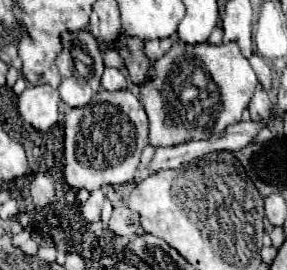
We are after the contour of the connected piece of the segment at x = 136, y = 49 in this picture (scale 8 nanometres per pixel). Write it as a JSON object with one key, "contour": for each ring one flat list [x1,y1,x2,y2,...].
{"contour":[[121,32,119,38,109,42,107,46,121,54,131,82,141,86,147,80,149,70,153,68,153,62,145,54,145,40,137,40,133,36,127,36,127,34]]}

